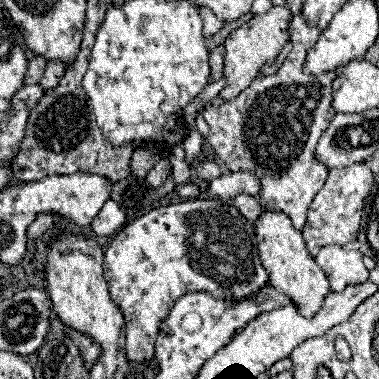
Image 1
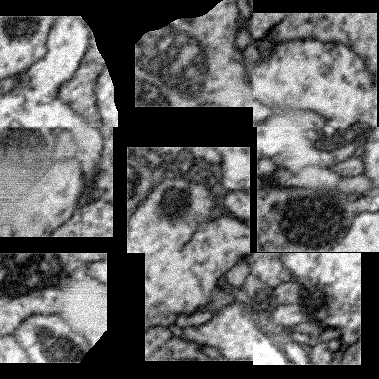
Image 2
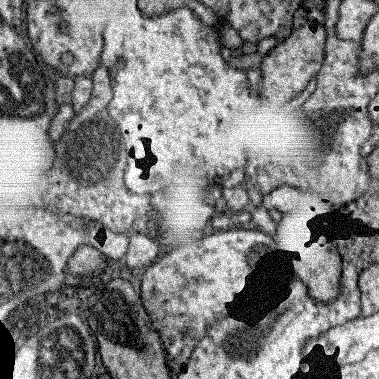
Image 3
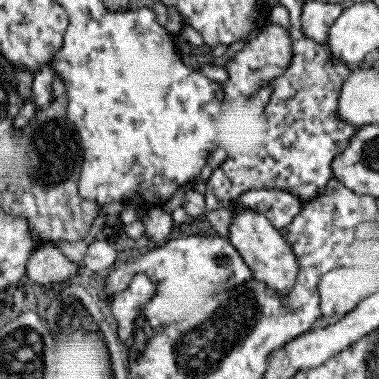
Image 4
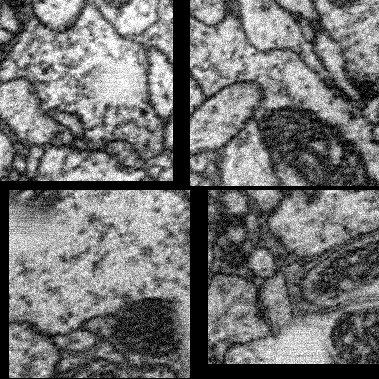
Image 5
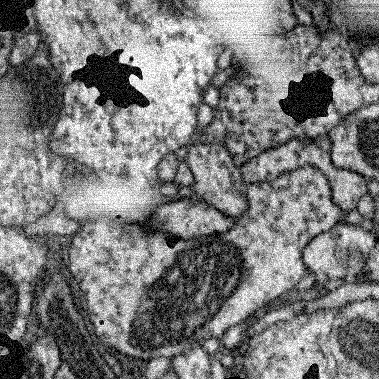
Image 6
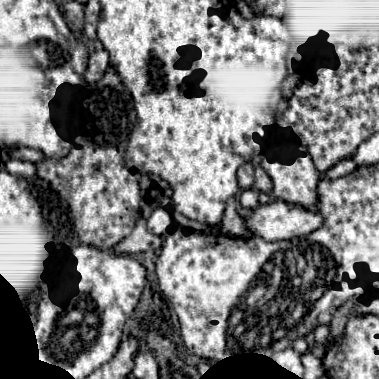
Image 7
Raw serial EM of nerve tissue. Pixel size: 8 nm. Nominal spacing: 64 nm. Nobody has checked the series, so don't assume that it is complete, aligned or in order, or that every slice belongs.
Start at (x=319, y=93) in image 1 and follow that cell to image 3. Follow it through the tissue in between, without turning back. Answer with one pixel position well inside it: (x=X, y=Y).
(x=324, y=148)

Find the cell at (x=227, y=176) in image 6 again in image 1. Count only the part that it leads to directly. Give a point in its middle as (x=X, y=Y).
(x=283, y=251)

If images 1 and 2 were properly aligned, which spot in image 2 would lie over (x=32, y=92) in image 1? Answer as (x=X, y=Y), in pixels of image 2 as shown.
(x=323, y=179)

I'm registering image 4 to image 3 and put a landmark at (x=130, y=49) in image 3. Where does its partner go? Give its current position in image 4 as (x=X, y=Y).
(x=90, y=52)

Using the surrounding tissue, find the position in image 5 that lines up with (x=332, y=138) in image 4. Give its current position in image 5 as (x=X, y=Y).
(x=99, y=41)

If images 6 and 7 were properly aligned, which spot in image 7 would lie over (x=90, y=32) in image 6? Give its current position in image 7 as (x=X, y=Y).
(x=158, y=45)

